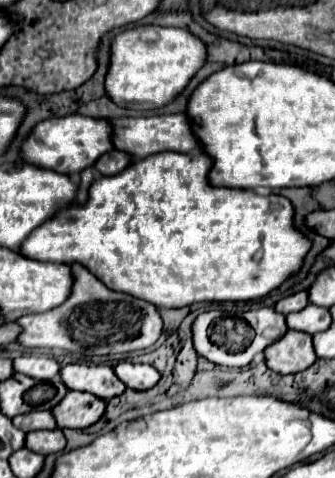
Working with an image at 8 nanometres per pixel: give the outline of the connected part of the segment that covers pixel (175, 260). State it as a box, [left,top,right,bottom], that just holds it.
[19,152,311,308]

